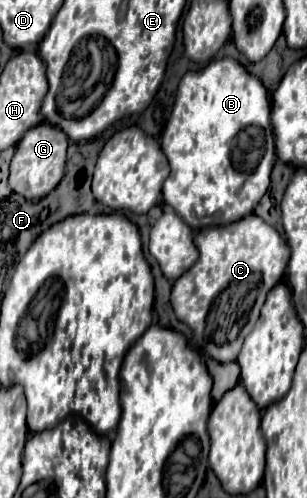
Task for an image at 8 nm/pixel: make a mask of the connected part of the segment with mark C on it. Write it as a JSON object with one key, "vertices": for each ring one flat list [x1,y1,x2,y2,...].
{"vertices":[[249,214,231,224,207,226,195,234,199,250,197,262,183,272,171,290,171,306,181,322,193,330,195,342,219,362,231,362,241,350,241,342,259,318,259,308,267,292,283,280,289,246,279,232,257,214]]}

